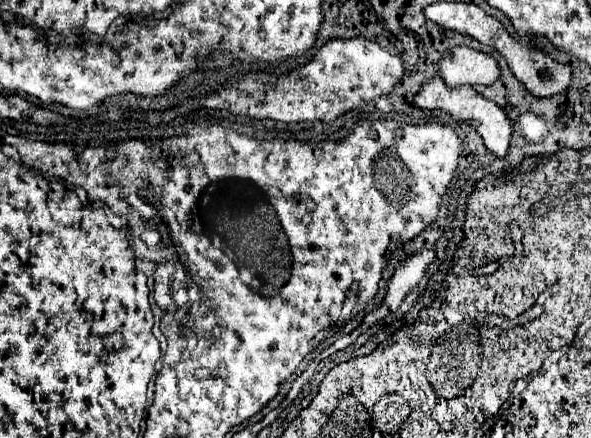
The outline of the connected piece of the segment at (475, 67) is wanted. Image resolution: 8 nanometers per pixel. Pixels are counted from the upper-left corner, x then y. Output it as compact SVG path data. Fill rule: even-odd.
M457 46L439 60L439 74L449 86L477 86L499 80L499 66L491 54Z

